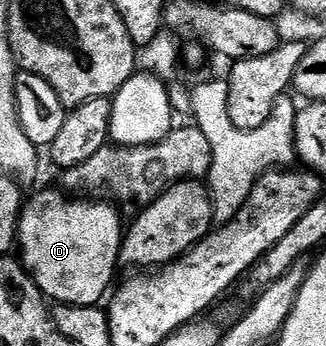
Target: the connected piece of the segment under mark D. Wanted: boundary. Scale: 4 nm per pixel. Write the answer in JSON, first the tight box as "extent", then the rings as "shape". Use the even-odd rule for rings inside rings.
{"extent":[19,190,122,306],"shape":[[[40,190],[21,205],[19,257],[45,299],[53,298],[53,303],[66,306],[97,305],[99,298],[109,293],[118,267],[122,226],[120,230],[117,207],[104,200],[85,200],[56,190]]]}

